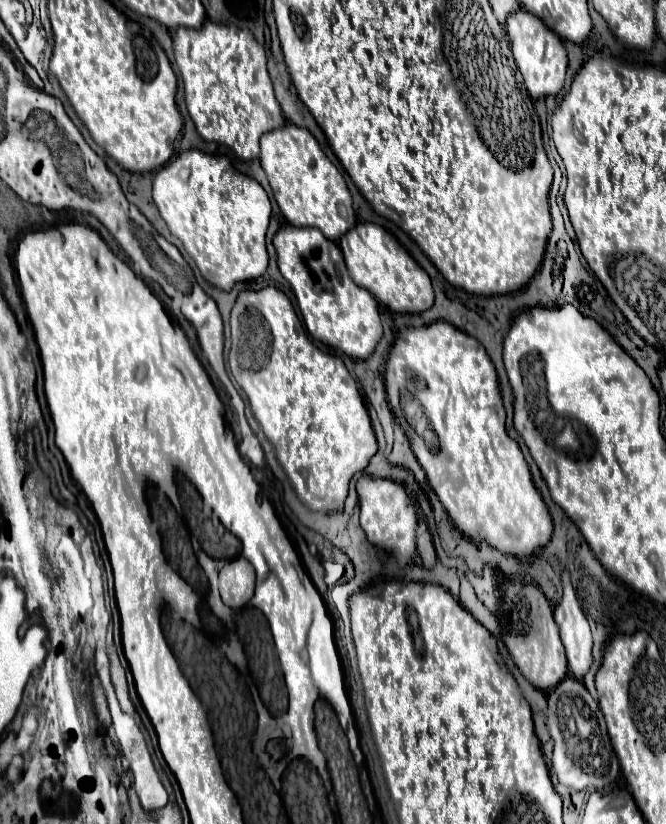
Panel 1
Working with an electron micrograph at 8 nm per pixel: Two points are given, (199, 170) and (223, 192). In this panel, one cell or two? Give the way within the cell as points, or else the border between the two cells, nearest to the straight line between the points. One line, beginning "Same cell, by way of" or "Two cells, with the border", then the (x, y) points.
Same cell, by way of (216, 173), (218, 186)

